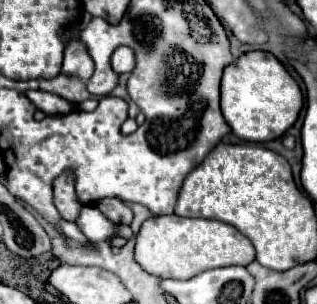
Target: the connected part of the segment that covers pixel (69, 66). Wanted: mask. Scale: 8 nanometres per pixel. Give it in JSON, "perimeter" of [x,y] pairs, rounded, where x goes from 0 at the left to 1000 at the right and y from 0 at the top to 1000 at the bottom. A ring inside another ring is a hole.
{"perimeter":[[[246,132],[221,138],[208,151],[208,171],[202,171],[196,243],[240,250],[240,257],[271,270],[271,257],[290,250],[290,230],[297,230],[297,204],[290,204],[284,178],[265,164],[265,151]]]}

